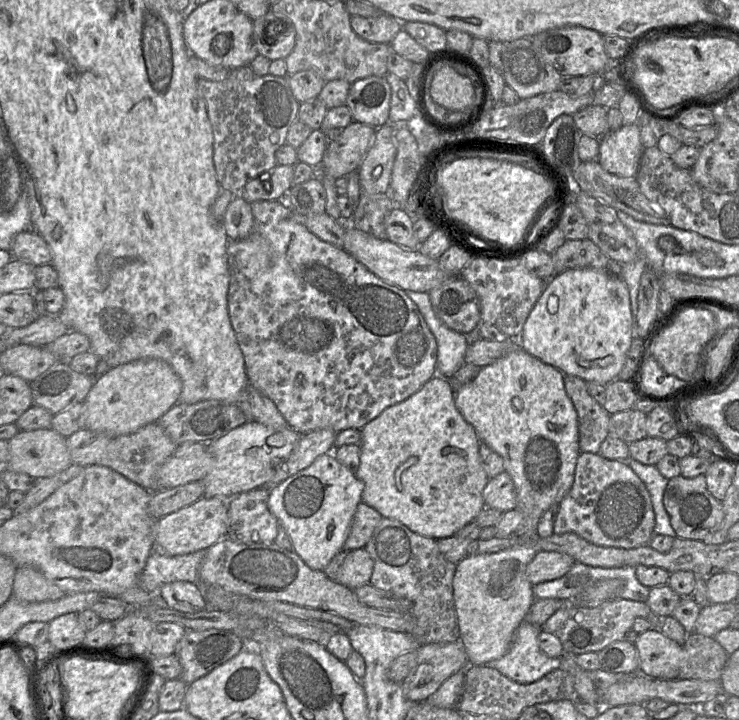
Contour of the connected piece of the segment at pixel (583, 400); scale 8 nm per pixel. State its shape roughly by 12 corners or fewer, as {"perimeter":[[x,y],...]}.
{"perimeter":[[564,375],[578,416],[580,453],[599,454],[611,415],[586,381]]}

